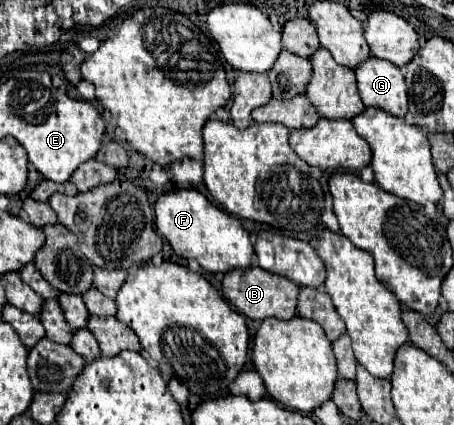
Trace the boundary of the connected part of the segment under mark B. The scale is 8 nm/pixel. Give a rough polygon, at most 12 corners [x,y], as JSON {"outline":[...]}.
{"outline":[[260,266],[224,274],[222,294],[252,320],[288,320],[298,286]]}

